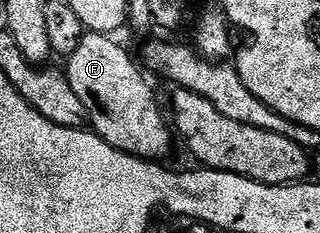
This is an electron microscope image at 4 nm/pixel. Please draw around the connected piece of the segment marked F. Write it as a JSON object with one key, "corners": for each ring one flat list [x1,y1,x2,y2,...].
{"corners":[[87,31,80,39,80,47,65,58,66,78,68,83,72,83,72,91,76,91,80,103,84,103,89,128,104,139,104,143,139,157,143,163,161,162,161,157,170,153,171,130,168,125,166,130,162,122,153,87,146,82,137,63,126,54,125,47,117,45,114,40,113,36,105,33]]}

